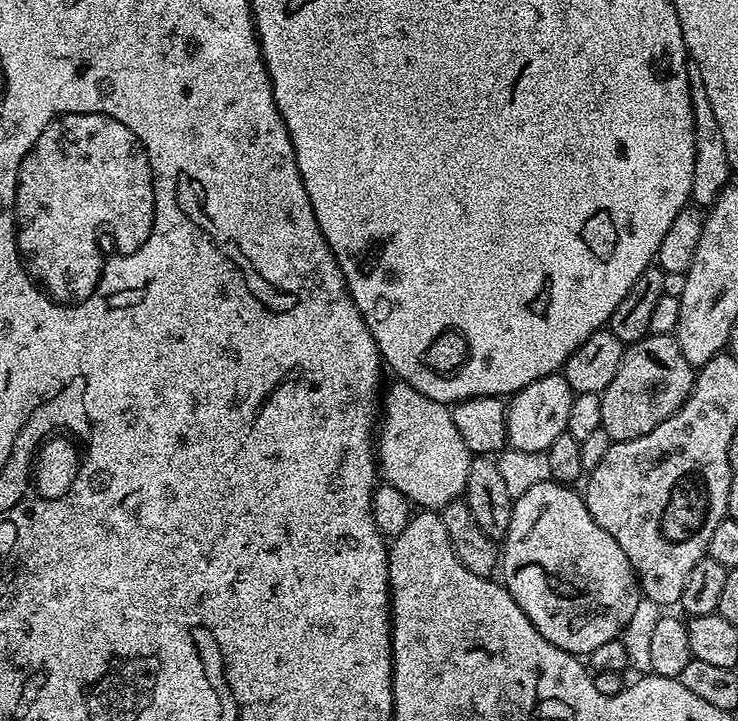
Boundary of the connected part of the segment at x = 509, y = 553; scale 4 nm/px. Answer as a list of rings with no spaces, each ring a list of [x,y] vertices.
[[[552,478],[538,482],[537,485],[531,486],[526,494],[522,494],[521,497],[514,500],[509,530],[502,539],[502,572],[504,568],[502,583],[514,598],[514,602],[518,602],[518,606],[522,606],[522,614],[526,614],[526,618],[530,618],[530,622],[534,622],[534,630],[538,630],[538,634],[542,634],[542,638],[546,638],[546,642],[566,650],[572,656],[584,658],[594,650],[598,650],[598,646],[617,639],[623,633],[626,622],[630,622],[630,617],[634,614],[634,610],[642,598],[642,593],[634,570],[630,566],[630,558],[626,558],[622,546],[618,546],[618,542],[614,542],[614,538],[610,538],[610,534],[606,534],[606,530],[602,530],[602,526],[598,526],[598,522],[594,522],[594,518],[590,518],[588,500],[585,497],[580,497],[574,489],[567,488],[564,484],[555,484],[555,482],[556,480]]]

